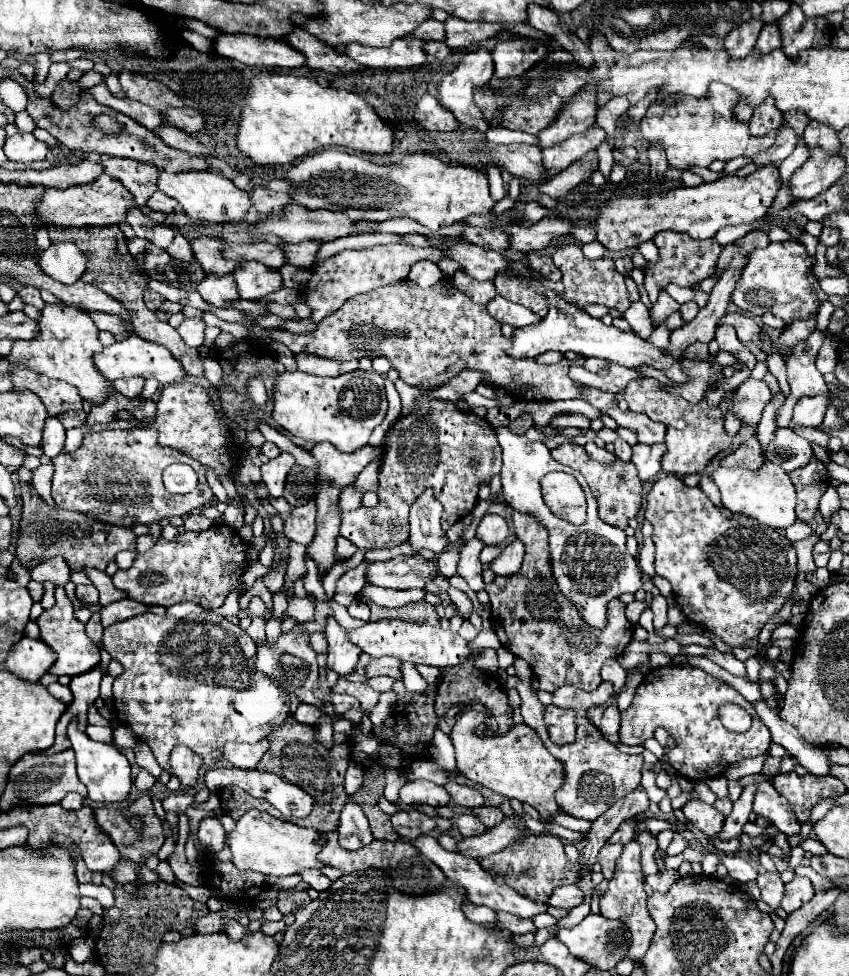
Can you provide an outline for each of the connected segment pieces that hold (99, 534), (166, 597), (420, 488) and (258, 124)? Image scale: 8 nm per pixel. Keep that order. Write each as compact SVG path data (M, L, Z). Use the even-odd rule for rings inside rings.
M22 467L18 473L22 477L24 509L22 509L22 521L20 521L20 535L18 535L18 543L16 543L18 545L16 555L20 557L22 565L34 557L50 559L54 555L62 555L66 559L66 563L70 565L70 569L74 569L74 571L78 571L82 565L96 567L96 569L104 571L108 561L114 559L118 551L124 551L124 549L134 551L136 535L132 533L132 529L106 525L92 517L72 513L72 511L62 511L62 509L50 511L48 505L38 497L38 493L26 487L26 483L30 481L30 473Z
M212 525L206 531L184 531L172 541L158 539L158 543L138 553L130 569L118 569L112 575L116 589L124 591L128 599L144 605L170 607L182 601L192 601L200 607L220 607L226 595L240 585L246 563L246 543L230 525Z
M420 397L416 401L414 411L408 417L400 417L396 425L388 431L384 439L384 457L380 467L380 483L378 483L378 507L368 509L368 513L356 513L356 511L344 511L342 513L342 525L340 535L352 541L358 549L380 549L380 547L396 547L408 539L408 517L410 517L410 505L426 491L432 489L434 497L444 505L442 513L442 529L448 531L456 521L466 517L478 499L478 483L490 481L492 475L500 473L502 467L502 449L496 441L494 427L474 415L472 411L458 411L454 403L434 399L434 397ZM470 459L478 459L478 467L470 467Z
M258 71L252 77L236 135L236 147L244 155L256 165L286 165L330 145L388 153L392 151L392 129L362 97L346 89L322 87L314 79L278 71Z

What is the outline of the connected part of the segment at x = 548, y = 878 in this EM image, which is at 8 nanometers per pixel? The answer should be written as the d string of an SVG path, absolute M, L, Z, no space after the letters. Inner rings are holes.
M530 835L530 839L526 839L524 843L514 843L500 853L492 853L484 857L480 863L490 873L504 873L512 889L540 903L546 903L556 887L578 883L578 875L580 875L580 863L568 861L562 841L554 835Z

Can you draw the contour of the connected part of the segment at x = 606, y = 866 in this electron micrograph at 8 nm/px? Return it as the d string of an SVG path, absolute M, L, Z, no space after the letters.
M606 843L606 845L600 849L598 861L600 861L600 865L602 865L602 875L604 875L606 879L610 879L610 877L614 875L616 861L620 859L622 851L624 851L624 845L622 845L622 843L616 843L616 845Z

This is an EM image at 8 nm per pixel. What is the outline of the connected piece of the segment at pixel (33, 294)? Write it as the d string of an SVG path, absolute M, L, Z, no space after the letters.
M34 287L22 288L17 295L22 299L25 305L33 305L40 310L45 306L45 302L43 301L39 290Z

